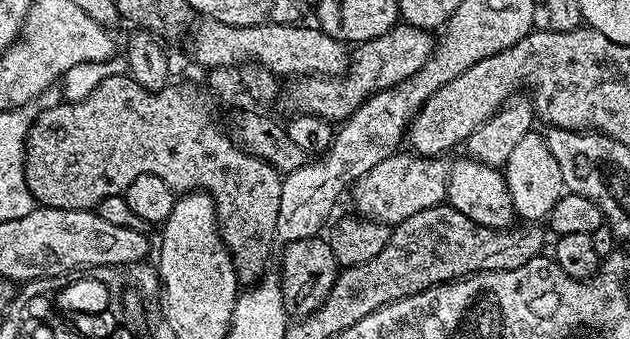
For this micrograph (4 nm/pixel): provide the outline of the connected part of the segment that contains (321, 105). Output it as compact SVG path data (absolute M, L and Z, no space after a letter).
M397 22L386 34L378 38L370 38L366 43L359 45L351 53L350 63L346 71L333 78L331 76L305 76L300 88L300 108L306 114L321 116L324 120L333 122L343 122L349 116L353 116L364 104L364 101L374 92L381 92L387 88L392 88L396 84L401 84L410 74L414 74L422 68L432 56L434 47L434 36L427 28L415 28L403 22Z

